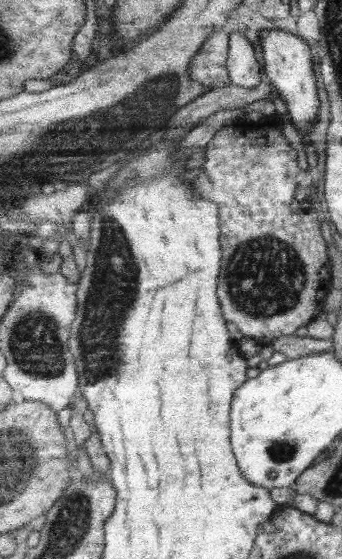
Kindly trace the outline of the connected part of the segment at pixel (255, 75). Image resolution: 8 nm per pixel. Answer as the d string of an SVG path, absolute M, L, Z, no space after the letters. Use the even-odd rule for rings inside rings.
M241 30L230 34L228 65L231 79L235 85L249 89L262 86L261 62L255 55L253 43Z

